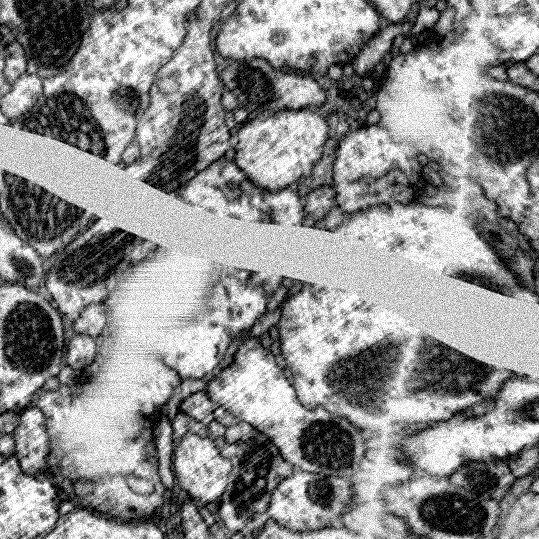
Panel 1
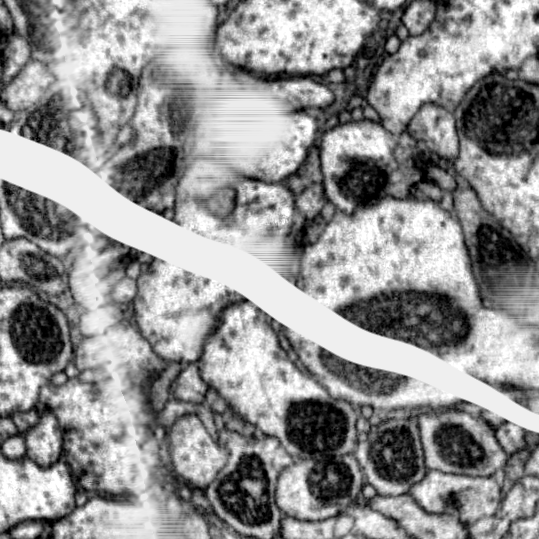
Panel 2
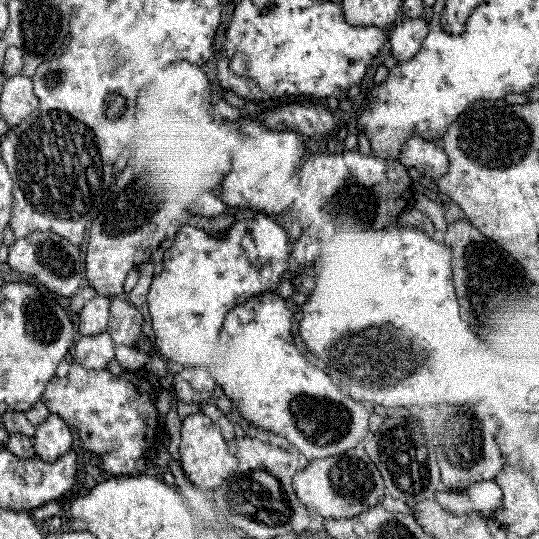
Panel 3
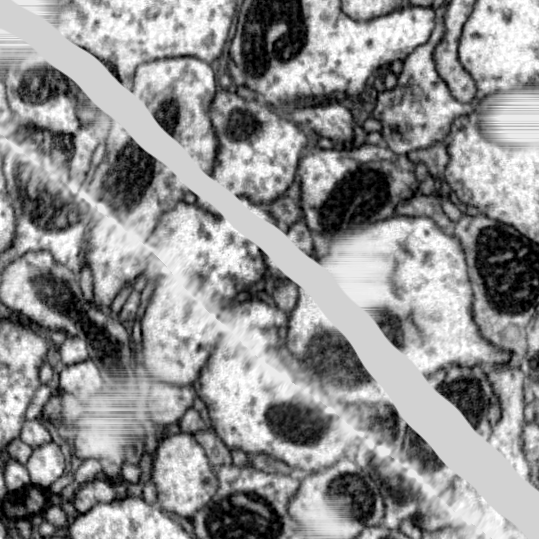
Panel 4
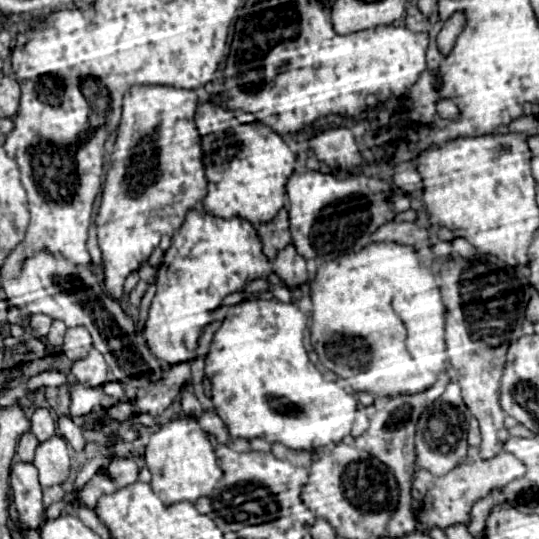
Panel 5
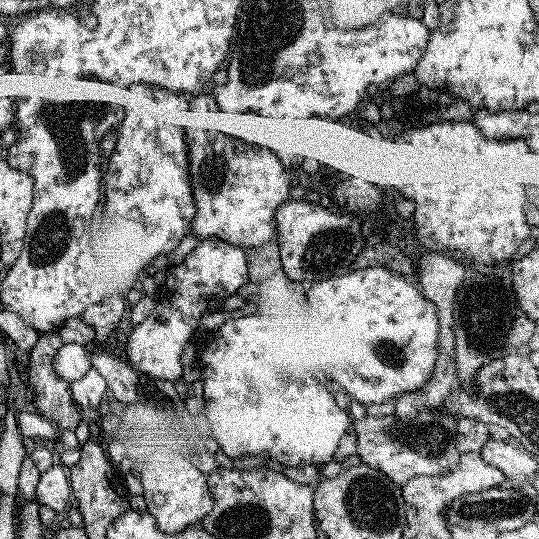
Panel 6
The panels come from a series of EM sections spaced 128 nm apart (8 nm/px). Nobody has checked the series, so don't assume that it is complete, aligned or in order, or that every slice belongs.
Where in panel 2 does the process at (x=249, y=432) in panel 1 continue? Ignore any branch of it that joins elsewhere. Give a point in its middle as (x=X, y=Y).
(x=233, y=421)

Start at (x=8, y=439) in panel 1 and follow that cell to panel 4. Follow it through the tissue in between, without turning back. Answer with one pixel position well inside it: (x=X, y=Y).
(x=17, y=476)

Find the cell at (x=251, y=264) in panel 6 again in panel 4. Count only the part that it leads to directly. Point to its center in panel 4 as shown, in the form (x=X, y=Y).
(x=287, y=209)

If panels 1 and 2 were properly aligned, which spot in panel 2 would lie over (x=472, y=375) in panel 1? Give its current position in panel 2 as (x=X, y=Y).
(x=486, y=328)

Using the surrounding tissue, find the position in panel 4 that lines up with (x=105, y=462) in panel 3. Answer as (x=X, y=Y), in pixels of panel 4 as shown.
(x=94, y=475)

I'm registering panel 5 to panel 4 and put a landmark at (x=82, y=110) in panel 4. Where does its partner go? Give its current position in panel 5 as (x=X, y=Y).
(x=98, y=105)

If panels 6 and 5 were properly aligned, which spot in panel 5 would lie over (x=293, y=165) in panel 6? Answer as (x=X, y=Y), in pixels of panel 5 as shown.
(x=295, y=146)

